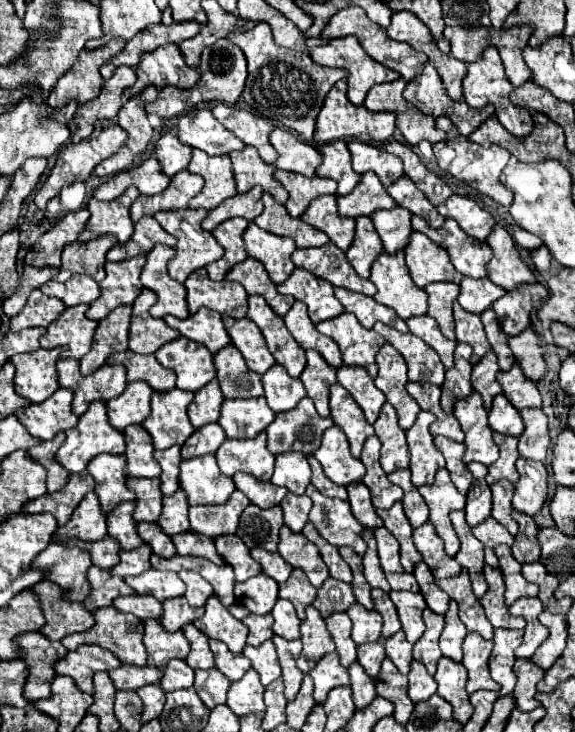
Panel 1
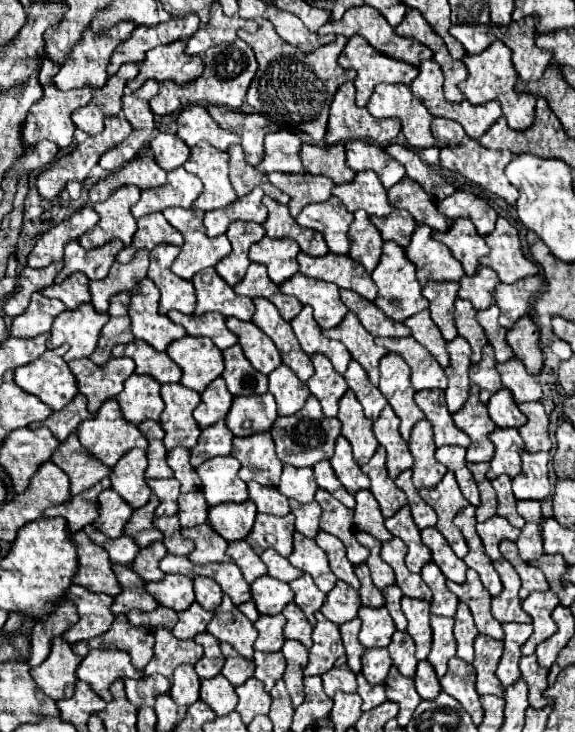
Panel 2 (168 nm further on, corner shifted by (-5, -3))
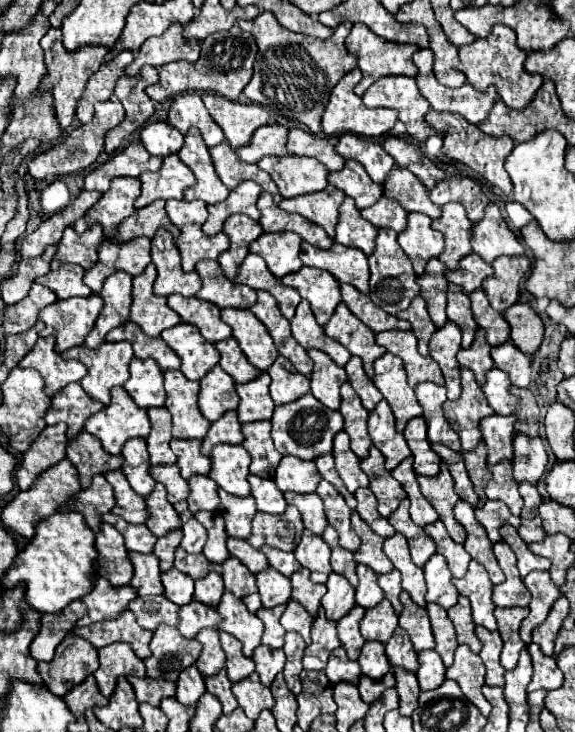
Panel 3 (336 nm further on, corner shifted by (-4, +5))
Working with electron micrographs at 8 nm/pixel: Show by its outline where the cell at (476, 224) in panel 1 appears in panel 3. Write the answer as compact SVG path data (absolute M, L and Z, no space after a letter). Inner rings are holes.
M451 176L443 182L439 182L431 192L429 198L437 204L437 206L445 206L449 202L459 202L465 206L467 216L471 218L471 222L479 222L483 220L485 208L489 206L489 198L483 194L481 186L465 176Z

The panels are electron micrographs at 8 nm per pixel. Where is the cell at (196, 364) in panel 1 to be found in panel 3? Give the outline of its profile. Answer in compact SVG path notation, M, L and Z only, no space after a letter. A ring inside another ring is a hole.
M177 324L161 332L165 344L181 358L181 372L189 380L201 380L219 362L217 348L207 342L193 324Z

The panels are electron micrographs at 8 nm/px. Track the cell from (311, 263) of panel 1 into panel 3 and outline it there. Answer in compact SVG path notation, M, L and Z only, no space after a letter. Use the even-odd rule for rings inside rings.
M303 242L299 258L303 260L305 266L323 268L331 272L339 282L353 284L363 294L369 294L367 256L359 248L341 246L335 242L329 250L321 250Z

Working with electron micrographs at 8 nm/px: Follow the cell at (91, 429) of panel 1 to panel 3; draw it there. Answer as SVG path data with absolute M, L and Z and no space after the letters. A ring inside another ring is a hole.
M113 388L111 390L111 404L105 406L101 412L93 414L89 420L87 420L87 426L85 430L93 436L97 436L103 444L103 448L109 452L109 454L121 454L121 448L127 440L131 438L147 438L151 426L149 426L149 418L147 418L147 412L139 406L135 406L135 402L125 394L123 388Z

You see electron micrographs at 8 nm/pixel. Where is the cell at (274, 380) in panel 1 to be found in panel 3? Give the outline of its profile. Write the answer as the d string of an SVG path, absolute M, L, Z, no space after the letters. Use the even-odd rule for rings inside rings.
M283 356L277 358L267 374L271 376L271 398L277 406L295 402L309 392L309 378L299 374L295 366Z

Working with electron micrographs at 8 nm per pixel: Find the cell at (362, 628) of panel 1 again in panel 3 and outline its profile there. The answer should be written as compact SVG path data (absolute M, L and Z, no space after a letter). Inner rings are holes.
M385 598L377 606L365 610L365 616L361 620L361 634L365 640L377 640L385 644L395 628L397 616L393 612L393 606Z

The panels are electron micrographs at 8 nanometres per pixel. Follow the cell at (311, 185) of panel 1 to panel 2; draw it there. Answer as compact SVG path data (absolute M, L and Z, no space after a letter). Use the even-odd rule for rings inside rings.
M272 172L268 174L270 182L286 192L290 196L290 214L292 218L298 216L298 212L314 202L324 202L332 196L334 182L326 176L314 176L314 174L286 174L286 172Z

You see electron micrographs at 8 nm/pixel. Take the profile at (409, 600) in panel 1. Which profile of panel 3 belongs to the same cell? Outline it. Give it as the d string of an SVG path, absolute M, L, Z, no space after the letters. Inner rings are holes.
M405 590L401 592L401 604L403 604L403 614L399 616L399 626L405 628L407 634L411 636L413 648L417 652L431 650L435 646L435 640L433 640L433 634L431 634L427 610L417 606Z

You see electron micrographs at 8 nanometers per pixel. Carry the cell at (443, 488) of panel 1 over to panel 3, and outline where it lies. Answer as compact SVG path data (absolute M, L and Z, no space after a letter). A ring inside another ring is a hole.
M441 464L441 472L437 476L417 476L419 486L423 496L431 502L431 506L437 510L441 522L445 524L449 536L463 544L465 542L465 528L461 524L457 524L457 520L453 518L453 506L459 500L459 496L455 494L455 484L451 482L451 474L447 470L447 464Z

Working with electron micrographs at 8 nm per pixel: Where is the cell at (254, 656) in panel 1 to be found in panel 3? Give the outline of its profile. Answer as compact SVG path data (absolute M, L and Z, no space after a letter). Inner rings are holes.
M257 646L251 658L255 662L255 672L259 674L259 678L265 686L271 686L275 674L281 672L283 664L285 664L285 654L281 648L273 650L269 646Z

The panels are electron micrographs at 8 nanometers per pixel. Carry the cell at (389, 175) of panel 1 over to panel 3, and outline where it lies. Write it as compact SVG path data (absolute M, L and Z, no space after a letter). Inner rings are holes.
M343 134L339 138L339 144L335 150L347 160L361 162L365 166L367 174L379 184L395 168L395 160L383 150L383 146L369 138L361 138L355 134Z

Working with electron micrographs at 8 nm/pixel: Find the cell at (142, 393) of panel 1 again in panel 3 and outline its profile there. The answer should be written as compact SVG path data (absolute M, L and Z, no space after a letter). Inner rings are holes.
M133 358L129 364L131 378L125 382L127 394L141 408L162 407L165 404L163 372L155 360Z

